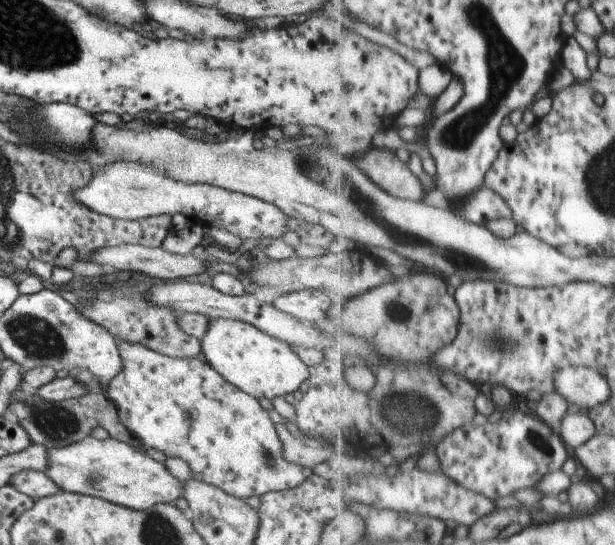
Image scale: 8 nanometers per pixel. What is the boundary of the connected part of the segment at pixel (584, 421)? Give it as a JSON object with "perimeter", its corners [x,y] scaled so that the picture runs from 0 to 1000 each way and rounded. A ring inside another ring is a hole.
{"perimeter":[[[940,754],[932,760],[922,758],[912,782],[909,796],[930,831],[972,794],[966,771],[954,758],[945,760]]]}

